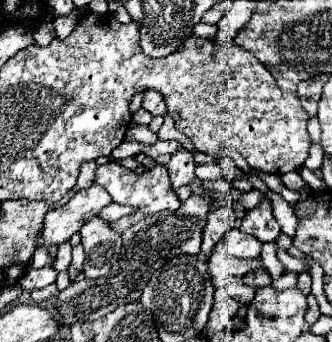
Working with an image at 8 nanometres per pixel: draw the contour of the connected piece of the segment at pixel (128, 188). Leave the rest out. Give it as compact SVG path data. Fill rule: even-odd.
M111 160L111 162L97 168L95 184L103 186L109 192L109 196L113 198L113 202L135 208L133 214L119 218L117 222L111 222L111 228L119 234L125 228L137 224L139 220L143 220L149 214L155 214L155 212L161 212L161 210L177 210L177 206L179 206L179 198L171 190L171 182L169 182L169 176L167 176L167 166L163 166L163 164L155 164L151 170L145 170L143 174L133 174L127 168L123 168L121 164L117 164L115 160Z

